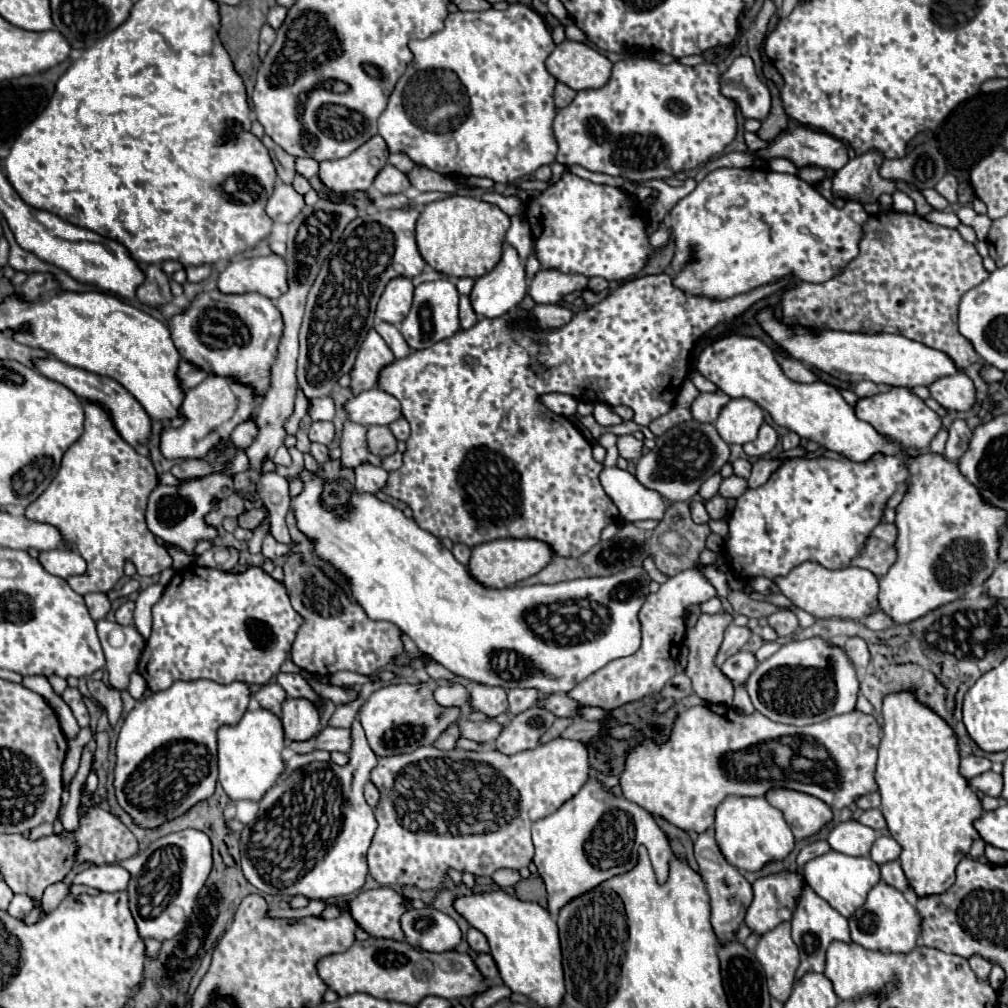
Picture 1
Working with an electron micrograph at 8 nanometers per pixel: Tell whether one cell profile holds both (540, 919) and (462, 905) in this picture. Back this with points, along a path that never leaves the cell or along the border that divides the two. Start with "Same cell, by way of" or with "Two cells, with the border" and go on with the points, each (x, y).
Same cell, by way of (519, 912), (494, 910)

